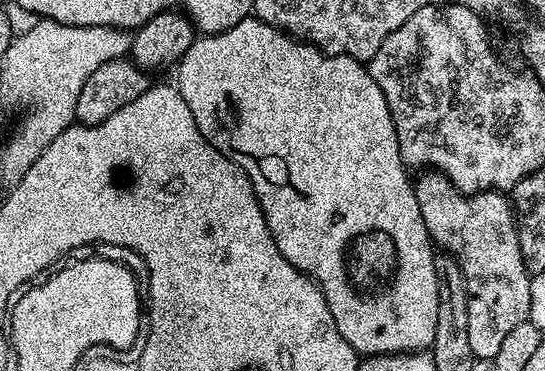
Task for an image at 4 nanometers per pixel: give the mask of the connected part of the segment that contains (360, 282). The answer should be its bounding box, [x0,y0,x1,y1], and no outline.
[177,16,439,355]

